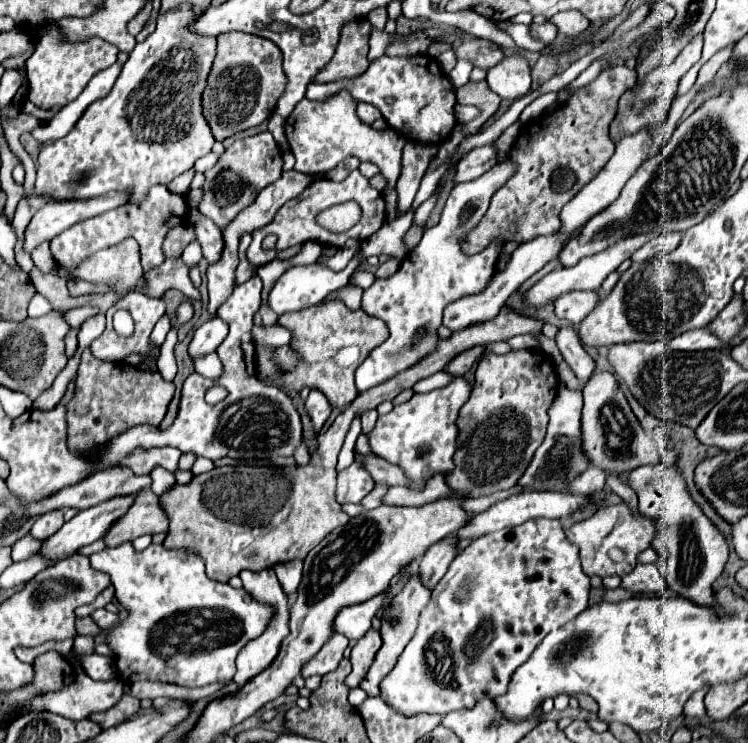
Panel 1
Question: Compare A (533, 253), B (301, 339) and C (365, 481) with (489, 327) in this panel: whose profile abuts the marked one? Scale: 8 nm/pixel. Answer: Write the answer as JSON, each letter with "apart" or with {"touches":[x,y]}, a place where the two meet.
{"A":{"touches":[480,322]},"B":{"touches":[350,402]},"C":{"touches":[335,490]}}

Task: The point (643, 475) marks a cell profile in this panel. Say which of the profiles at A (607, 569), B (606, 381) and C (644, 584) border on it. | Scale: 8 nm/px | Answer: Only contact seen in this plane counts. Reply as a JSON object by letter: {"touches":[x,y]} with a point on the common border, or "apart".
{"A":{"touches":[655,522]},"B":{"touches":[646,464]},"C":{"touches":[663,576]}}

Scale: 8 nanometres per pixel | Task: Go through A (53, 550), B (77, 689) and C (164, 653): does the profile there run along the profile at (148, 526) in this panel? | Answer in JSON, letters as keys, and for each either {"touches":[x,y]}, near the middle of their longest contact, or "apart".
{"A":{"touches":[120,516]},"B":"apart","C":{"touches":[120,544]}}

